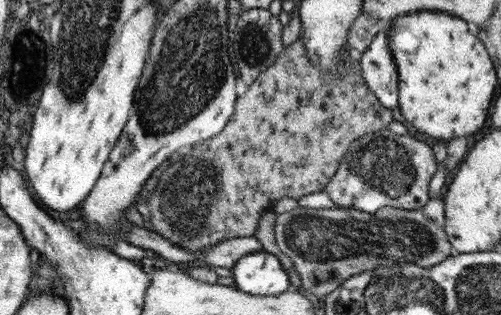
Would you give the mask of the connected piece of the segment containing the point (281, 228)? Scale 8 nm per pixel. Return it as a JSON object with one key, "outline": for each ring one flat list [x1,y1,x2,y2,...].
{"outline":[[442,197,429,198,428,203,418,210,400,210,382,206,372,214,354,210,312,209,294,206,293,210,275,215,273,233,278,248,292,261,293,267,300,275,301,286,318,298,332,292,347,278,360,274,363,270,375,268,394,268,394,264,415,264,420,268,430,268,453,254,443,229]]}

